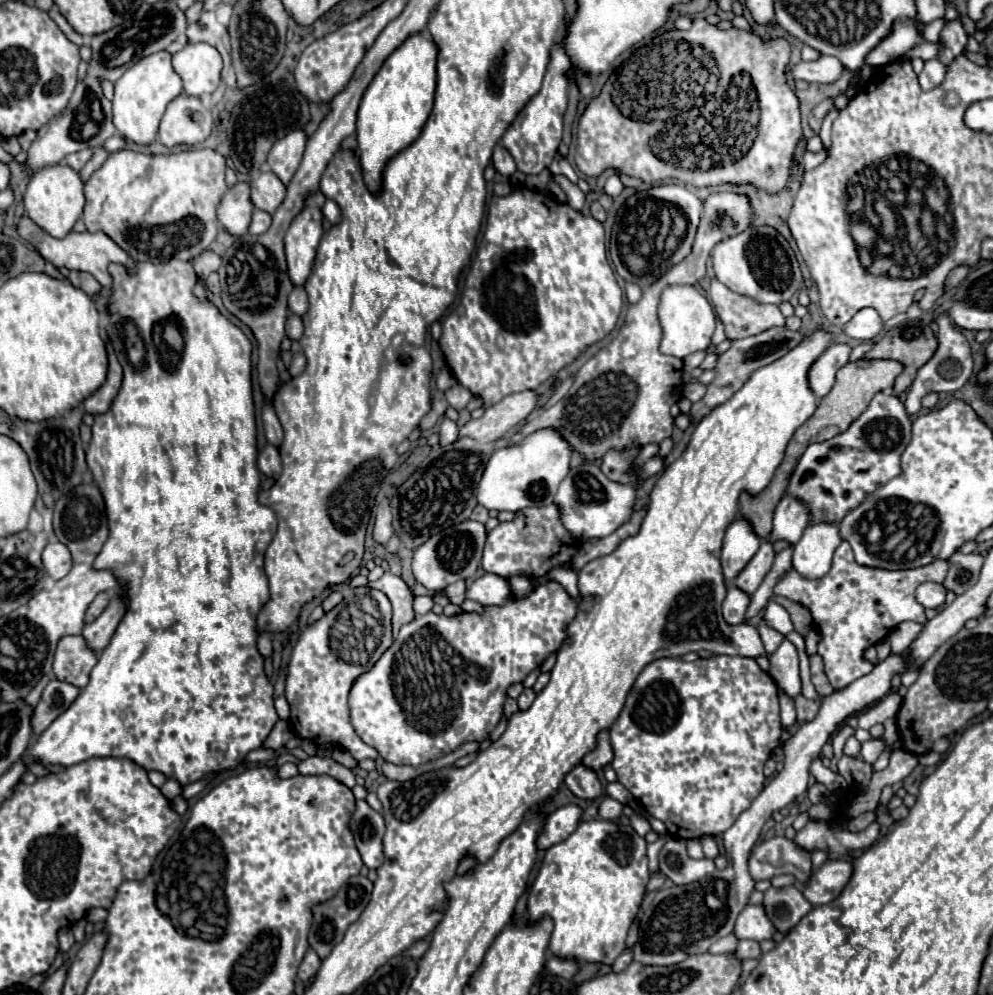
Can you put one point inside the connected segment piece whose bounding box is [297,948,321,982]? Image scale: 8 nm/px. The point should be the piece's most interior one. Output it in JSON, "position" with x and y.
{"position":[311,962]}

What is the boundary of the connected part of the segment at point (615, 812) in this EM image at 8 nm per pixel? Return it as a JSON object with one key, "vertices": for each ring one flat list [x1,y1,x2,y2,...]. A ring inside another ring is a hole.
{"vertices":[[605,796,601,806,599,806,599,816,605,820,619,820,623,806,619,802,615,802,611,796]]}

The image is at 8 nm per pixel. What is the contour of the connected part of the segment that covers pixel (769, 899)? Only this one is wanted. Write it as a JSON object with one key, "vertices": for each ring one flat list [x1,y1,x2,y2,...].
{"vertices":[[795,886,769,888,765,892,763,904,767,908,767,916,781,932,791,930,813,908,813,904,807,902,807,898,803,898,803,892]]}

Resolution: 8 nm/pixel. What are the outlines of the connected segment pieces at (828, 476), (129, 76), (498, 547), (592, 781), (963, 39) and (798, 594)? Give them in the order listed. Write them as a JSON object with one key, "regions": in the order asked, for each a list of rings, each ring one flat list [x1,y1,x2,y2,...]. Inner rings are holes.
{"regions":[[[879,392,867,410,841,434,821,444,809,444,795,472,787,494,803,498,811,506,811,522,841,522,879,484,901,472,899,458,911,440,911,420,903,402,887,392]],[[165,50,135,62,117,82,113,96,113,124,123,134,127,142,147,146,157,138,159,122,165,114,165,108,183,92,183,82,171,66,171,54]],[[555,504,543,508,527,508,519,510,511,522,501,522,487,536,481,568,505,580,513,576,543,578,553,568,573,568,571,560,579,542,571,536,563,522,559,522,559,512,559,506]],[[579,764,577,768,573,768,567,774,565,784,581,800,595,800,595,798,599,798,603,794,603,788,599,784,597,774,591,772,591,770,587,770,583,764]],[[955,20,947,22,947,26,943,26,939,38,945,42,945,50,941,50,941,54,939,54,939,58,945,64,949,64,953,58,961,56,967,48,967,34,965,34,961,22,955,22]],[[841,542,841,546,835,550,833,556,833,566,831,570,817,580,807,580,803,578,799,572,791,570,789,574,785,574,783,580,779,580,779,584,775,586,775,594,785,596,793,602,803,604,813,618,813,624,817,628,817,632,821,634,819,640,819,648,817,654,823,658,825,662,825,674,831,682,831,686,835,690,845,688,847,684,851,684,853,680,868,674,874,668,874,665,867,662,863,654,869,646,881,642,887,638,887,634,899,626,905,620,913,620,917,624,925,624,925,614,923,614,923,606,917,604,915,600,915,588,923,582,939,582,943,584,947,576,947,562,945,560,935,560,927,566,921,568,913,568,913,570,881,570,881,568,867,568,867,566,859,566,853,558,853,550,847,542]]]}

